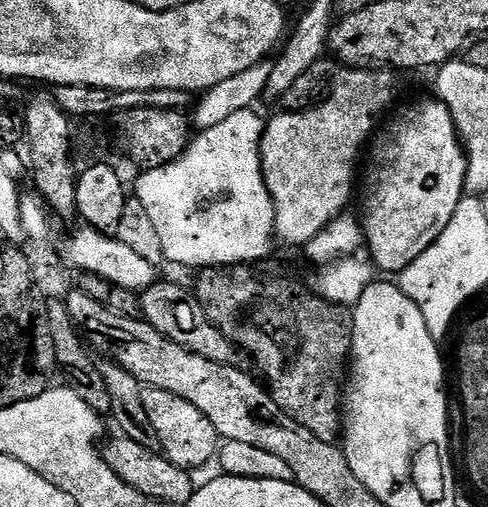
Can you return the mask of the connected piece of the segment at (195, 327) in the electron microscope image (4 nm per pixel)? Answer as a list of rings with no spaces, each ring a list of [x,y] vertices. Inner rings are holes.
[[[159,279],[150,288],[142,289],[140,299],[142,319],[155,327],[164,337],[179,343],[192,354],[208,359],[209,362],[235,366],[242,364],[243,353],[210,319],[203,319],[203,324],[198,324],[200,305],[191,289],[189,292],[182,284],[173,284],[170,280]]]

